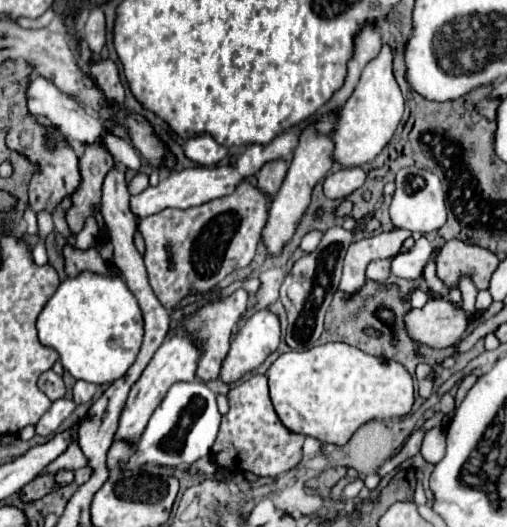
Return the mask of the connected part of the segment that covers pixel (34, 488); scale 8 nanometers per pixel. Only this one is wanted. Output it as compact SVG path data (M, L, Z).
M48 473L48 475L38 475L34 481L30 481L28 485L24 485L24 487L18 491L18 497L20 497L20 501L30 503L30 501L36 501L36 499L42 499L42 497L48 495L52 489L54 489L54 475L52 475L52 473Z

